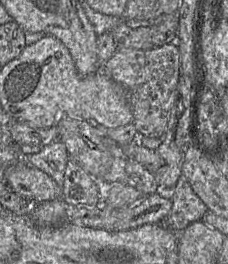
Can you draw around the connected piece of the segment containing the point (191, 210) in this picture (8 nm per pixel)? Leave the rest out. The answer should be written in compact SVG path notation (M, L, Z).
M181 176L171 191L162 191L158 186L157 193L172 199L172 208L167 216L171 230L181 233L191 223L201 220L209 209L197 196L188 180Z

